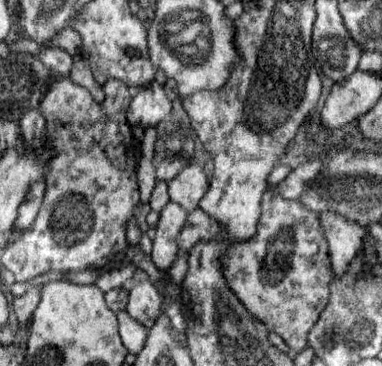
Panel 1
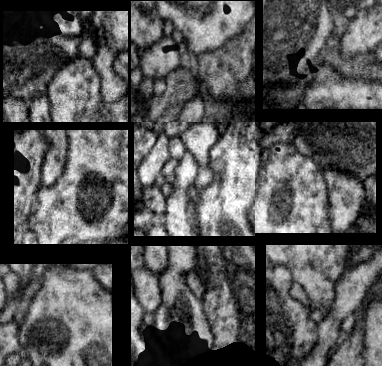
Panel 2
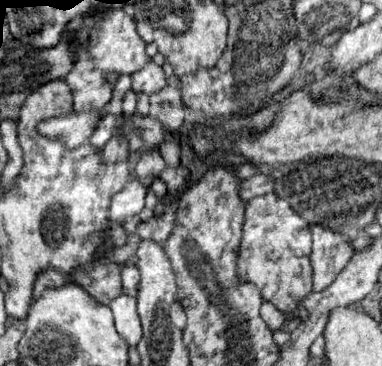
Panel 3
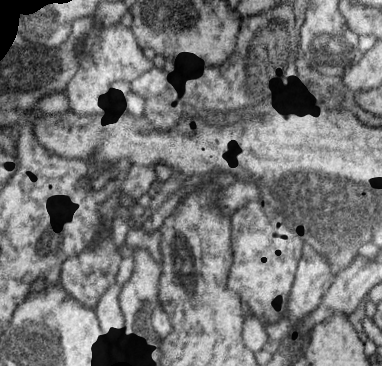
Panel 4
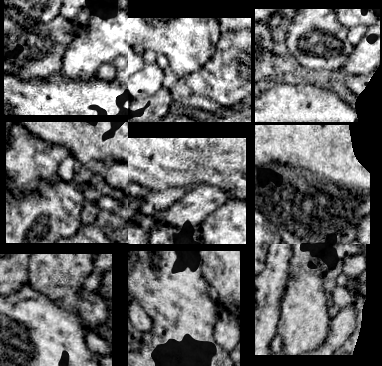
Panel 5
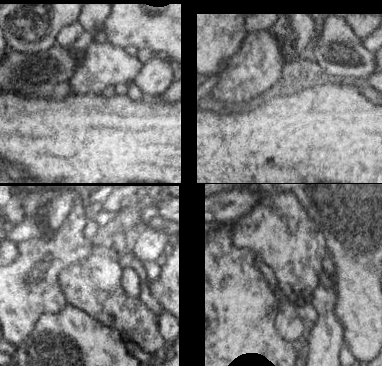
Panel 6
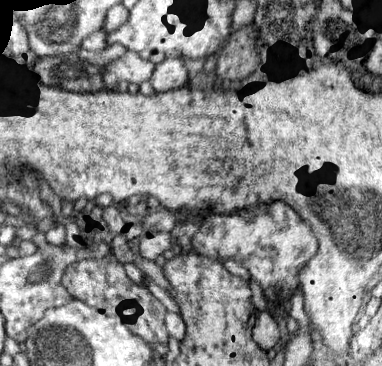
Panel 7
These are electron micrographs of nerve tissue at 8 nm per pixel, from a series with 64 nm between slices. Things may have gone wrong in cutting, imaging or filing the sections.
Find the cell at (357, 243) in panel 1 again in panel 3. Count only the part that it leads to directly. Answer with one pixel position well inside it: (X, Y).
(332, 252)

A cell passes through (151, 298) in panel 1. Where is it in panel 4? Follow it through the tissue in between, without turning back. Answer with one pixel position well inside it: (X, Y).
(126, 265)

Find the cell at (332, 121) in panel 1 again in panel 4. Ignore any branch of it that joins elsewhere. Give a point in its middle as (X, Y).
(370, 73)

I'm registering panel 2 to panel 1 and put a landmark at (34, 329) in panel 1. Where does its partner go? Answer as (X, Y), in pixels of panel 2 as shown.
(29, 307)

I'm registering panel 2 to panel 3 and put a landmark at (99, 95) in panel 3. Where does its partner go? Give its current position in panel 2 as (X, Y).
(118, 85)

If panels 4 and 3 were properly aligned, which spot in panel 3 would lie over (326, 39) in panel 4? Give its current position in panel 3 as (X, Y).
(326, 10)

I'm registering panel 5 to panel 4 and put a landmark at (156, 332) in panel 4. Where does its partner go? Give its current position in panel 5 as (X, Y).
(133, 325)

